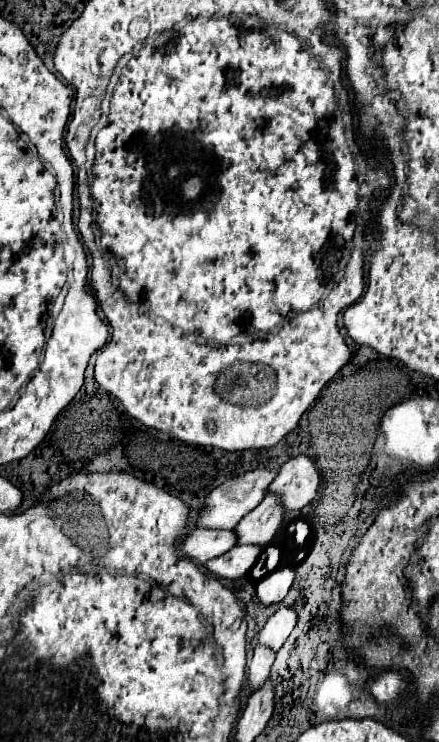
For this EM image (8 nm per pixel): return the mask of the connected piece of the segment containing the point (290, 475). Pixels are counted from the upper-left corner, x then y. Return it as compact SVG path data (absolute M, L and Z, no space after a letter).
M298 455L280 467L266 493L276 493L286 511L296 511L312 503L318 487L320 475L314 467L314 461L306 455Z

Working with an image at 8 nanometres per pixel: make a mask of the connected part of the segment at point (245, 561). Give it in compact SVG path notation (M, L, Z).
M234 545L230 551L226 551L224 555L210 559L208 563L204 563L204 567L216 575L216 577L226 577L226 579L238 579L248 575L248 571L254 567L258 555L260 555L260 547L250 547L250 545Z

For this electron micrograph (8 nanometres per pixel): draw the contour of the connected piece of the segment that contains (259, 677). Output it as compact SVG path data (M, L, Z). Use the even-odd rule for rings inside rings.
M256 647L254 657L248 667L248 691L244 693L254 693L264 685L264 681L270 677L270 667L274 663L274 653L266 651L266 647Z

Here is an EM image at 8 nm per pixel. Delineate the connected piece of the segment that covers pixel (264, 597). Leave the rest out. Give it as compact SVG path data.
M280 567L274 573L268 573L264 579L256 583L256 597L260 607L270 607L274 603L280 603L294 581L294 569L292 567Z

